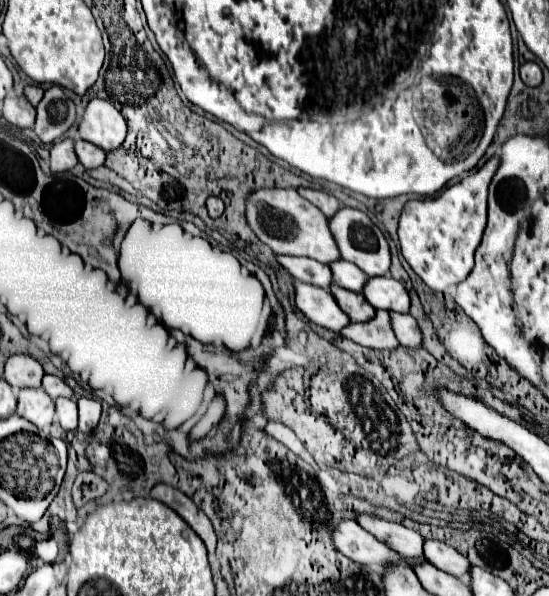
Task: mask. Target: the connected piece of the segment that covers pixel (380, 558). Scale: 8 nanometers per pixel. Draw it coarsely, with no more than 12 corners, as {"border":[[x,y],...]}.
{"border":[[342,518],[332,542],[346,558],[382,570],[400,560],[354,520]]}

